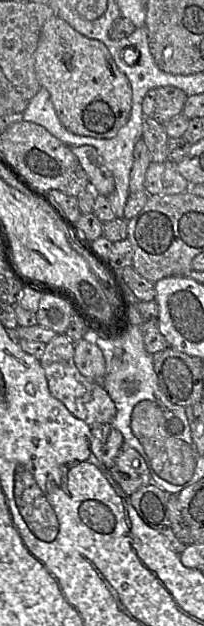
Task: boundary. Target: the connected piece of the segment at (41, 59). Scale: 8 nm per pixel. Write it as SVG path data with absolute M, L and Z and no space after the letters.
M54 16L40 31L34 69L41 87L48 90L61 123L72 133L93 138L113 138L127 123L132 108L132 88L108 48L87 38Z

